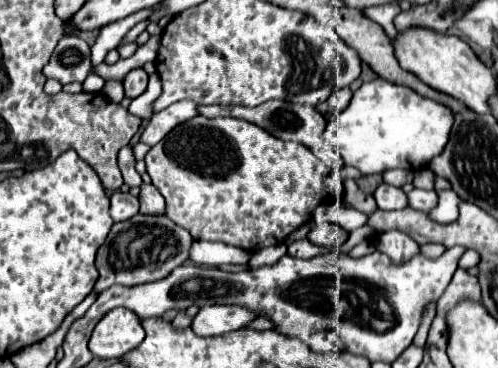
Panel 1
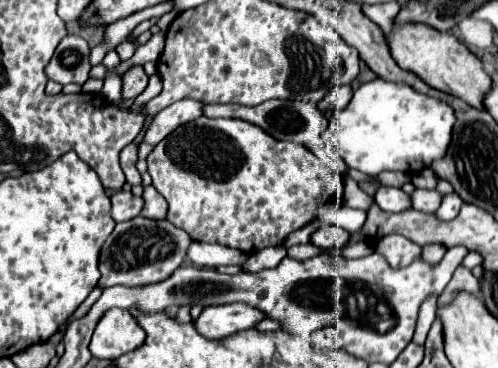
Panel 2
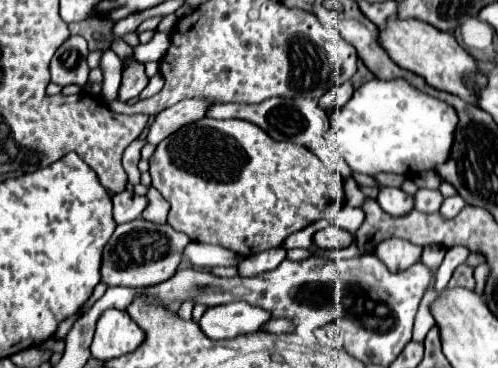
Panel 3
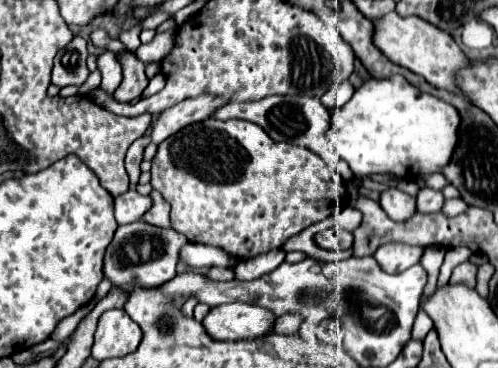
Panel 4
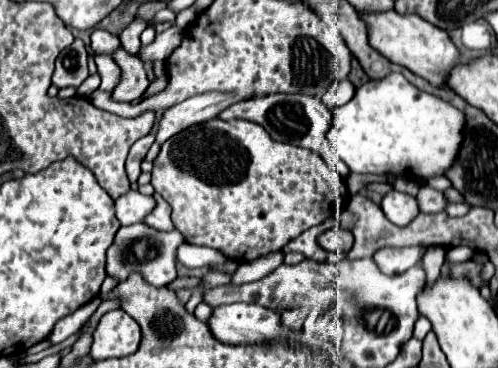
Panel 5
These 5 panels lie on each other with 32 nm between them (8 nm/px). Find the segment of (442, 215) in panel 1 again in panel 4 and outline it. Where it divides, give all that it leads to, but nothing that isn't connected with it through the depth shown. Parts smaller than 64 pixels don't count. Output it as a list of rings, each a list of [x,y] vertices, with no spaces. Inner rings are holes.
[[[450,198],[444,202],[442,206],[442,212],[446,216],[458,216],[460,212],[464,212],[464,208],[468,208],[468,204],[462,200],[462,198]]]

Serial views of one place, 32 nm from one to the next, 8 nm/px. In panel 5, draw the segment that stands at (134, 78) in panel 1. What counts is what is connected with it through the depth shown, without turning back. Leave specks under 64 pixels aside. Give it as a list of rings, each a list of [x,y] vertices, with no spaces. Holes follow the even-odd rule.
[[[124,48],[114,52],[114,60],[122,70],[122,78],[120,78],[120,84],[112,92],[112,98],[116,102],[134,102],[142,98],[144,90],[150,84],[150,80],[146,78],[144,62],[130,62],[128,52]]]

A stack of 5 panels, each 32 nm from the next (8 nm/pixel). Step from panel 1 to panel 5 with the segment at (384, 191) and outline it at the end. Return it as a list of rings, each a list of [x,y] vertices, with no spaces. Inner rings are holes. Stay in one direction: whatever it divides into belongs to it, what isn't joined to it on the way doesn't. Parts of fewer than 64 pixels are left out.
[[[390,190],[388,194],[384,194],[382,202],[380,202],[384,214],[388,216],[388,220],[392,220],[394,224],[408,224],[420,210],[418,210],[418,202],[414,196],[408,196],[404,192],[398,190]]]

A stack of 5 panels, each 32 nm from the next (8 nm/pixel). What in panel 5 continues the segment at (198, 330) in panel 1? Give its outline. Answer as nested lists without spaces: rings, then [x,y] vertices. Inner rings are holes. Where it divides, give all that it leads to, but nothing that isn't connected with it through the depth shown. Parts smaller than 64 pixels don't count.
[[[234,302],[234,304],[216,306],[206,324],[208,324],[212,336],[224,344],[260,344],[260,342],[266,344],[266,342],[272,342],[274,338],[284,338],[284,340],[292,340],[298,344],[312,342],[312,336],[306,336],[304,332],[290,332],[290,330],[282,328],[280,316],[276,312],[272,312],[270,308],[262,308],[258,304]]]

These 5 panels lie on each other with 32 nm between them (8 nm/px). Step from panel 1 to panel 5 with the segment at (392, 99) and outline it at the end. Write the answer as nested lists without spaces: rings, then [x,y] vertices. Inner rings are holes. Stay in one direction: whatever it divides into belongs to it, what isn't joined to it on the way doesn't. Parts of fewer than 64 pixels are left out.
[[[392,74],[382,80],[368,80],[354,98],[334,108],[328,140],[336,154],[356,174],[388,174],[406,176],[412,180],[444,174],[460,148],[460,128],[464,112],[452,104],[424,94],[414,88],[404,76]]]

